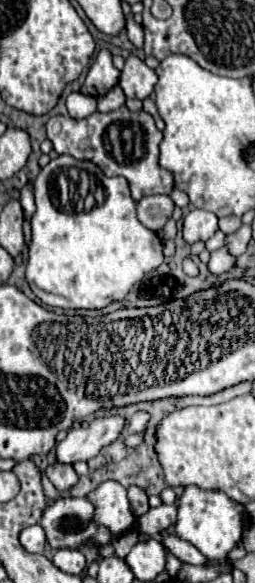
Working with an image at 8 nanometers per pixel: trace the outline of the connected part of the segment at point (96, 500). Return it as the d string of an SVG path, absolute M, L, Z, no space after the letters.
M116 481L102 483L96 491L88 495L88 499L94 503L94 521L98 525L104 525L112 531L112 535L122 535L126 529L132 527L134 517L126 499L126 489Z

